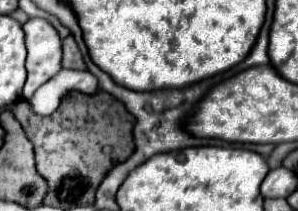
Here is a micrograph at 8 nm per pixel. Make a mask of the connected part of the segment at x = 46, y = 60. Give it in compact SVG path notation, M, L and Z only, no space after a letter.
M30 18L24 26L24 44L28 50L24 98L30 98L44 82L62 68L62 40L58 32L42 18Z

